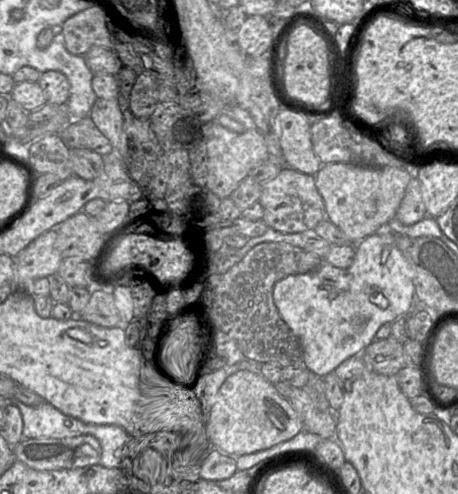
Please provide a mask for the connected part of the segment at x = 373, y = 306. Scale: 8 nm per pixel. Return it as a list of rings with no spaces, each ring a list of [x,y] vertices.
[[[385,229],[352,245],[355,258],[350,267],[340,269],[323,262],[311,272],[281,279],[273,289],[273,300],[281,318],[300,342],[304,366],[320,377],[334,372],[345,360],[363,354],[383,324],[411,314],[415,297],[412,270],[396,244],[396,235]]]

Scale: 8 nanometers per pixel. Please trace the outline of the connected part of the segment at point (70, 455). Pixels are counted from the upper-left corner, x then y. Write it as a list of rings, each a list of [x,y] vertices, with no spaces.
[[[89,435],[23,439],[13,446],[15,462],[37,471],[78,469],[98,465],[100,445]]]

